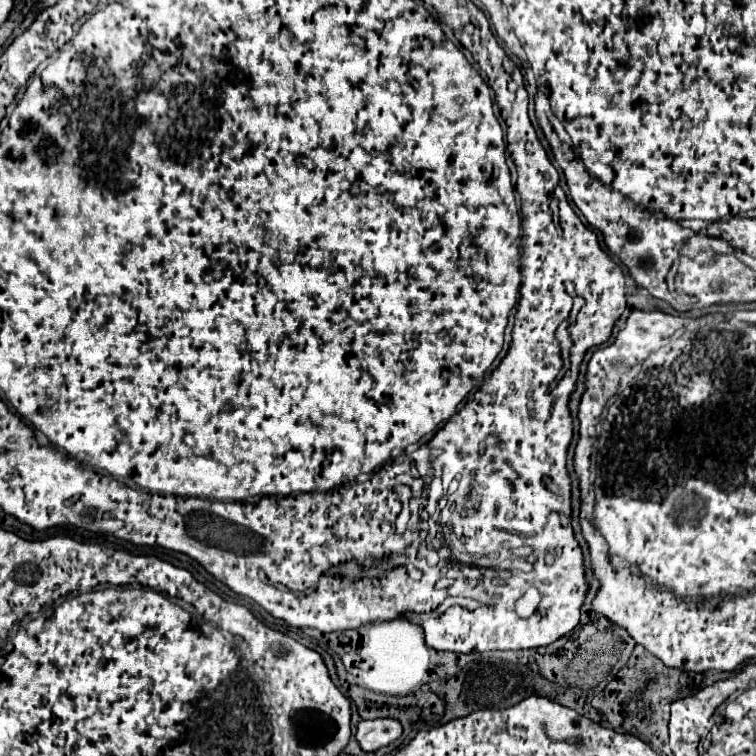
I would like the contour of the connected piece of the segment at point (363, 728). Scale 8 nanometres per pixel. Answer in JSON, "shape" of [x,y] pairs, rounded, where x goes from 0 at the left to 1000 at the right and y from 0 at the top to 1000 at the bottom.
{"shape":[[[521,950],[479,952],[471,966],[471,979],[476,981],[479,992],[484,992],[484,995],[508,989],[529,974],[532,974],[532,958]]]}

